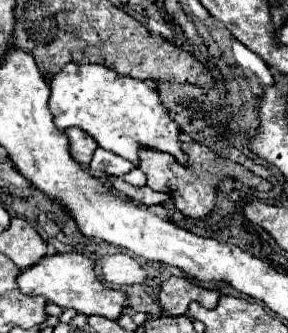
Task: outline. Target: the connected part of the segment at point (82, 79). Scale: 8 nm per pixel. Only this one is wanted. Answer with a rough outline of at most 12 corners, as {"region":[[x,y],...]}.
{"region":[[100,64],[54,76],[56,128],[82,128],[140,166],[188,164],[154,84]]}

